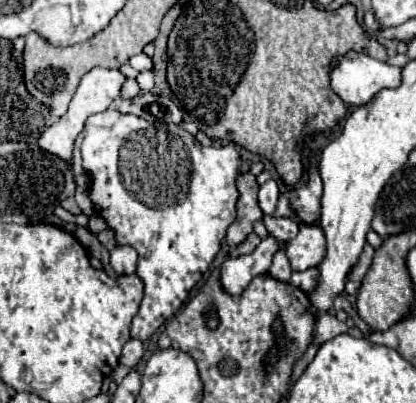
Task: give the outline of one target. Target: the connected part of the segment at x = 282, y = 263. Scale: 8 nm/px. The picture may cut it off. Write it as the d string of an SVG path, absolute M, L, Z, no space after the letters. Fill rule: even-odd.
M284 249L278 251L278 253L274 255L274 261L272 261L270 273L272 273L276 279L280 279L280 281L288 281L288 279L290 279L292 269L290 269L290 263L288 263L288 257L286 257Z

